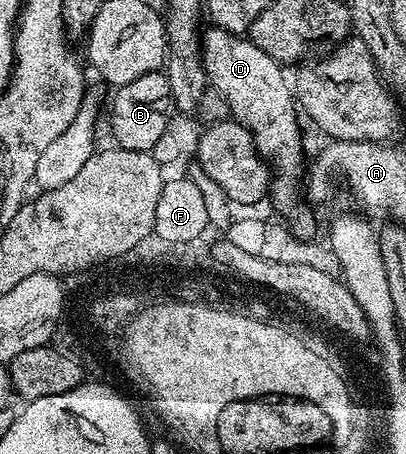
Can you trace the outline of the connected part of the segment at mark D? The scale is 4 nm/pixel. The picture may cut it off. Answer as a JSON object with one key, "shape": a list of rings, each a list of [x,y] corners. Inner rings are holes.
{"shape":[[[214,27],[208,30],[201,37],[202,72],[211,80],[212,87],[227,100],[230,116],[251,133],[256,151],[273,170],[274,176],[269,181],[269,202],[280,213],[278,216],[296,237],[314,238],[317,231],[315,217],[311,214],[312,206],[303,205],[299,198],[301,178],[305,173],[303,137],[299,134],[300,114],[292,86],[288,78],[287,81],[283,78],[284,66],[265,55],[265,51],[246,36]]]}

